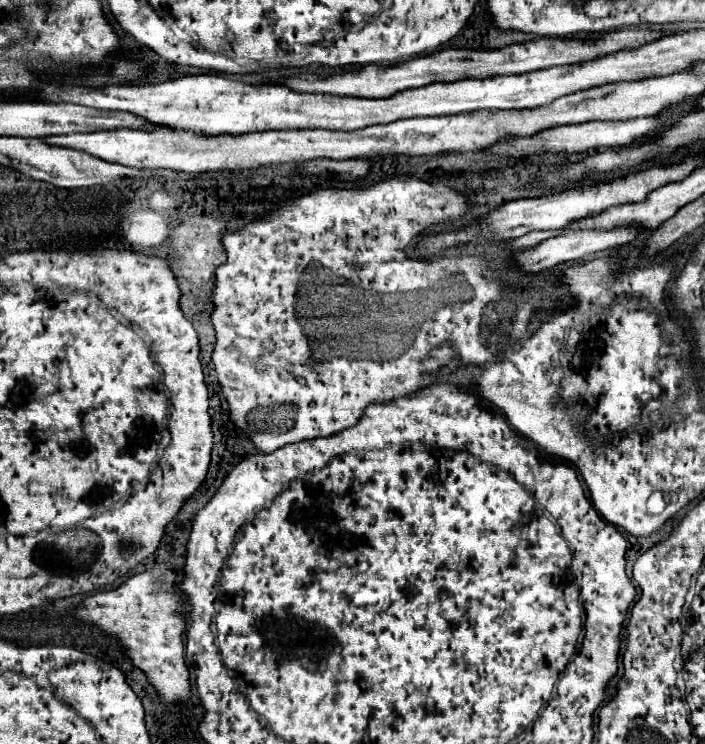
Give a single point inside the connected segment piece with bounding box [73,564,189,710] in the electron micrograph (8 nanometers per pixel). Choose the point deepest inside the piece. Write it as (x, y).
(143, 614)

